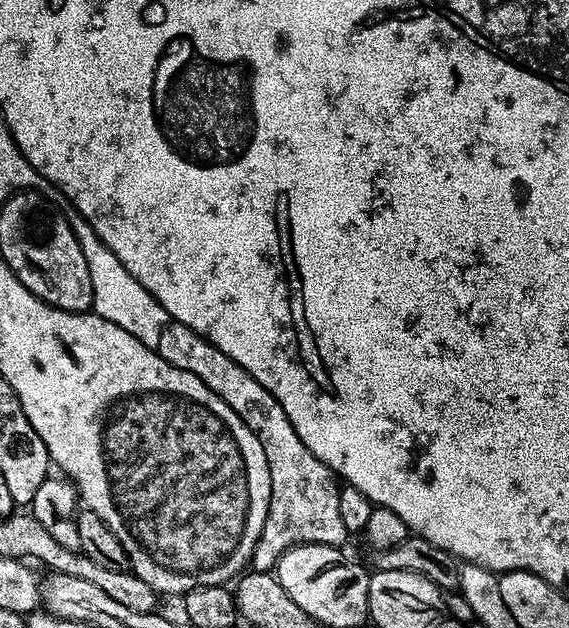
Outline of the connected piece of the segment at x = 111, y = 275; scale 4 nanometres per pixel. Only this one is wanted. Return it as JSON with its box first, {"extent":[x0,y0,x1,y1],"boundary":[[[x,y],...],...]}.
{"extent":[60,202,168,350],"boundary":[[[66,202],[61,205],[60,211],[66,215],[67,222],[72,226],[76,242],[80,242],[84,250],[84,262],[88,262],[88,270],[92,274],[93,311],[100,318],[120,326],[120,330],[128,330],[128,334],[135,336],[144,346],[151,350],[157,349],[160,334],[168,323],[164,306],[160,306],[156,298],[152,298],[152,294],[148,294],[148,290],[144,290],[144,286],[140,286],[140,282],[136,282],[136,278],[132,278],[132,274],[124,270],[124,262],[120,262],[120,258],[116,258],[116,254],[112,254],[112,250],[108,250],[104,242],[100,242],[96,230],[92,230],[92,226],[82,217],[80,210]]]}

